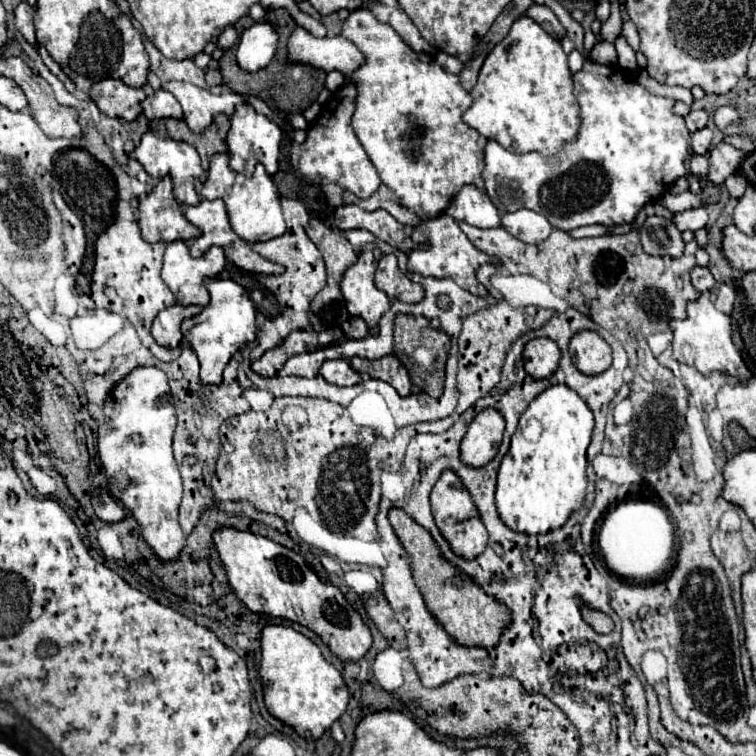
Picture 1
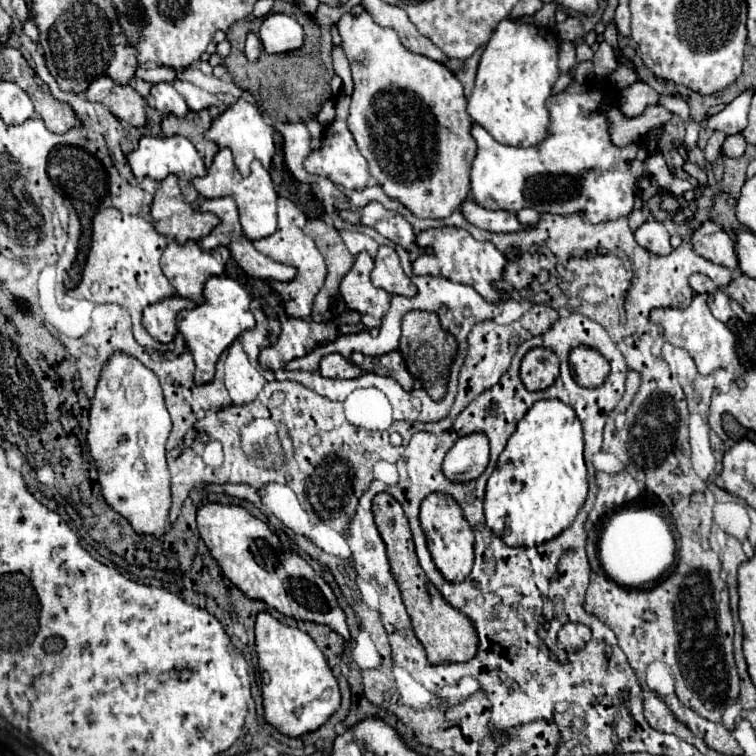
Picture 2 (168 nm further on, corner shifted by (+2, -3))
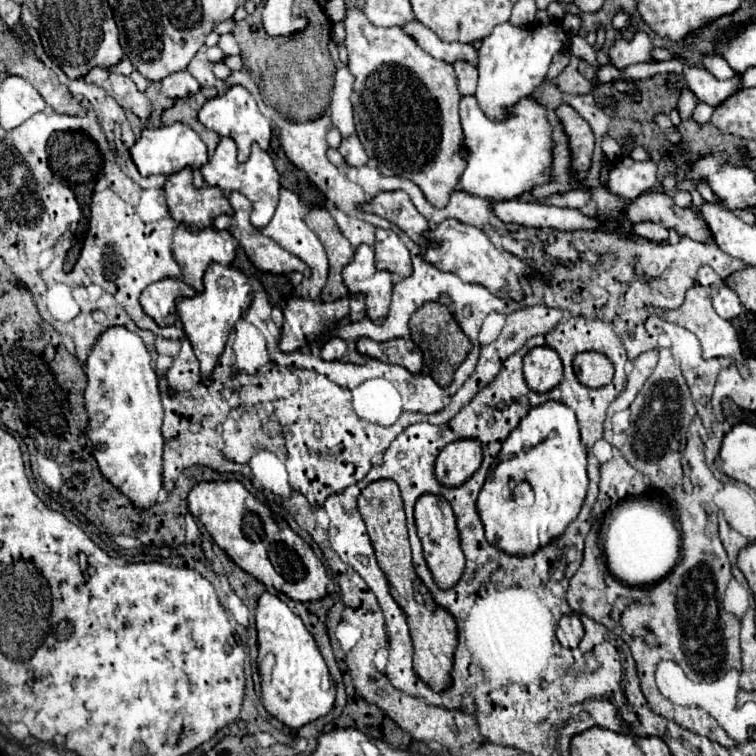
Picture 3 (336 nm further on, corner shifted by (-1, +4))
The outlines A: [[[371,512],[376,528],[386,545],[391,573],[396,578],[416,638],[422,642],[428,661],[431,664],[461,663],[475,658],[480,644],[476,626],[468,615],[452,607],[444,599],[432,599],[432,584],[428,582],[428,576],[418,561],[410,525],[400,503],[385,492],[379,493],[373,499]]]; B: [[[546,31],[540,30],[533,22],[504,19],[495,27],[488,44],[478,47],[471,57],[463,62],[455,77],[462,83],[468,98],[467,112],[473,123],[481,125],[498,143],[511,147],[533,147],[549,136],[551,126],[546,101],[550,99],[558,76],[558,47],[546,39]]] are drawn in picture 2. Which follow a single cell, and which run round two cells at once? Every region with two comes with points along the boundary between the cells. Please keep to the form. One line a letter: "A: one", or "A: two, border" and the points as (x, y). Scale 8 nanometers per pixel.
A: one
B: two, border (485, 46), (479, 56), (473, 89), (468, 99)

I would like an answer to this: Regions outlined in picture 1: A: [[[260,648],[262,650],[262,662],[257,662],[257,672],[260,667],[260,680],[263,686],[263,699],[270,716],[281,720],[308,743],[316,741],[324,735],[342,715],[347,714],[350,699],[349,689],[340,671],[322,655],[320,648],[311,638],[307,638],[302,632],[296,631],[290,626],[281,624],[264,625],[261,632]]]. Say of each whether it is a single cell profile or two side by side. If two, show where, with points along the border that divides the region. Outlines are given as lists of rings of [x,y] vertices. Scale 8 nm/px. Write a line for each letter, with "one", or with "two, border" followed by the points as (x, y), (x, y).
A: one

